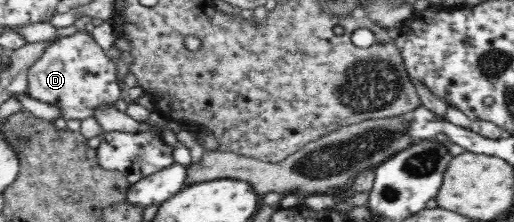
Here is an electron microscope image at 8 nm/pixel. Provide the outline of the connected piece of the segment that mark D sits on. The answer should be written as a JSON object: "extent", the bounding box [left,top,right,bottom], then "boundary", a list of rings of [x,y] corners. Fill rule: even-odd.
{"extent":[24,32,122,122],"boundary":[[[75,32],[55,39],[28,69],[28,87],[24,92],[27,105],[30,101],[47,103],[58,109],[59,118],[66,122],[93,118],[97,111],[115,105],[120,99],[122,89],[118,85],[116,71],[115,63],[105,56],[91,34]]]}

